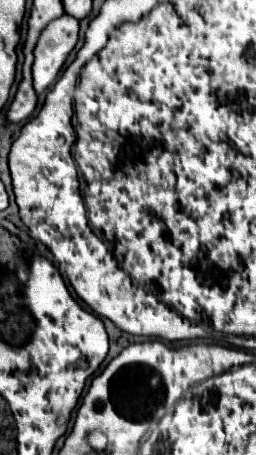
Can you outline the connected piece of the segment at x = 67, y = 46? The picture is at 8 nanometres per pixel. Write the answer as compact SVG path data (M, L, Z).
M59 16L45 26L33 50L33 88L37 94L45 92L57 80L57 74L69 52L75 48L77 38L79 20L73 16Z

